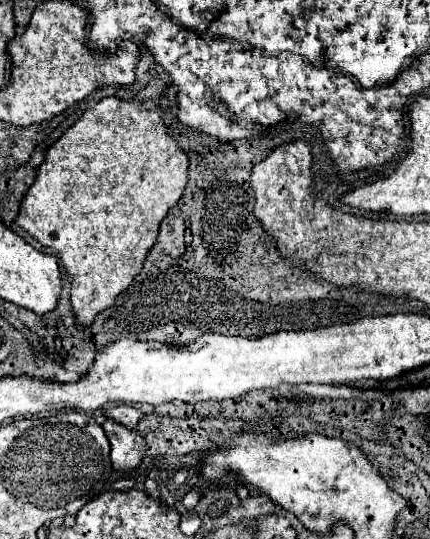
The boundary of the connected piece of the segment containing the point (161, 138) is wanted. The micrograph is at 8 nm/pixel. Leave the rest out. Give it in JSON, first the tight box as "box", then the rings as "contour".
{"box":[16,97,188,327],"contour":[[[104,97],[46,151],[38,175],[20,203],[16,223],[60,257],[66,275],[72,279],[70,301],[78,327],[88,327],[100,311],[112,307],[116,297],[142,271],[144,259],[158,237],[158,227],[182,197],[186,181],[188,155],[166,133],[160,109],[150,101],[134,103]]]}

